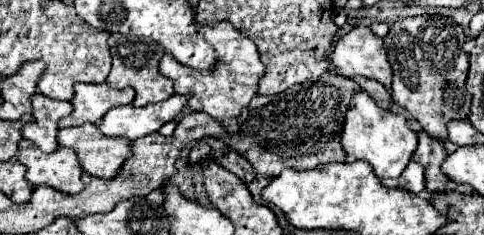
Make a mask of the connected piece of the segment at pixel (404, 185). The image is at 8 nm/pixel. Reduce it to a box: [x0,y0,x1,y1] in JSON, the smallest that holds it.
[383,162,425,194]

